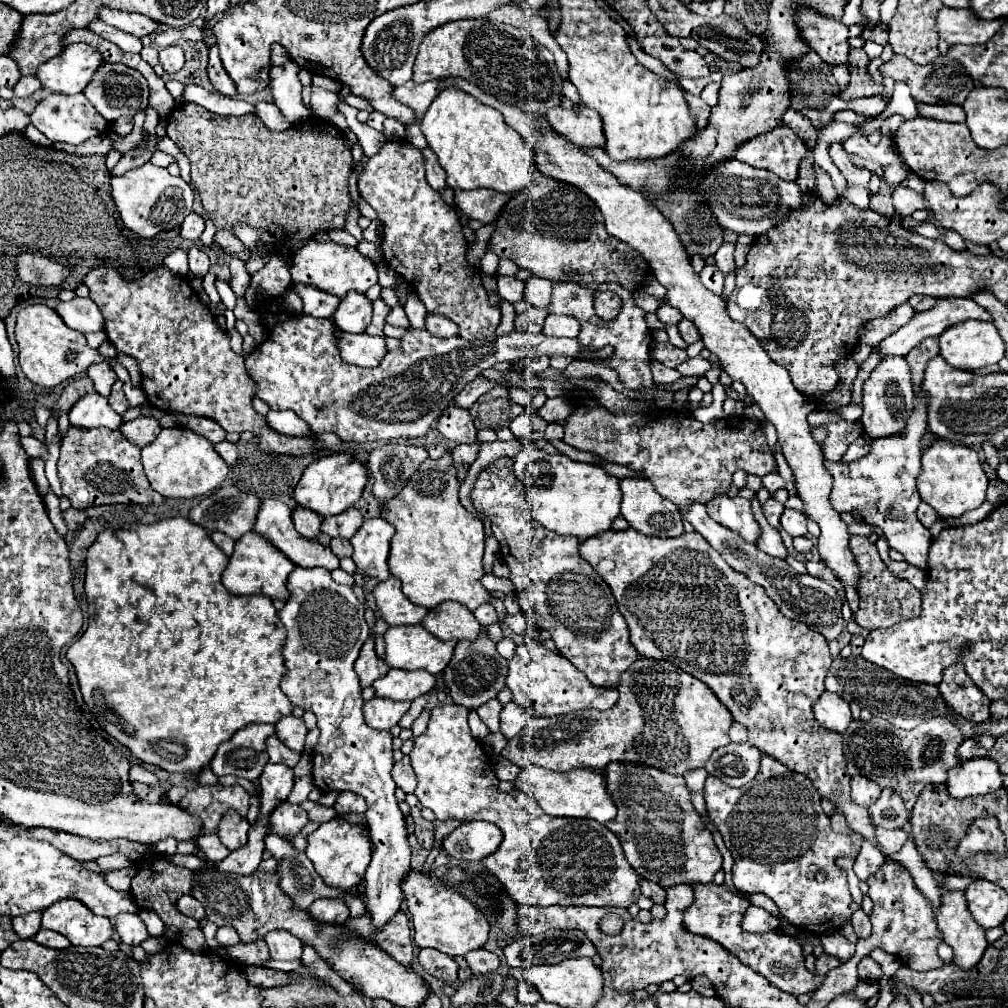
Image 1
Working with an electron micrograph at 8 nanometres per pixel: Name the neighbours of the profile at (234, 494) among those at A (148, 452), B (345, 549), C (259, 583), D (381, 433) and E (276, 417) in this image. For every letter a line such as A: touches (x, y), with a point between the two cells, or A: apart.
A: touches (214, 491)
B: apart
C: touches (243, 535)
D: apart
E: apart

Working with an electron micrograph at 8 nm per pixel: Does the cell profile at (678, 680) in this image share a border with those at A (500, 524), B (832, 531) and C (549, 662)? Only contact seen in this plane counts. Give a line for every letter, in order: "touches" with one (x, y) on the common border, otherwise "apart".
A: touches (625, 671)
B: apart
C: touches (582, 709)

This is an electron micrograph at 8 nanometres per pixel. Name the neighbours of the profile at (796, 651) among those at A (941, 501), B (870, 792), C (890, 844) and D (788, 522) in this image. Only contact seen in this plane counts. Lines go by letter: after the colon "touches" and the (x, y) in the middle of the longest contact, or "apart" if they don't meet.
A: apart
B: touches (851, 798)
C: touches (874, 838)
D: apart

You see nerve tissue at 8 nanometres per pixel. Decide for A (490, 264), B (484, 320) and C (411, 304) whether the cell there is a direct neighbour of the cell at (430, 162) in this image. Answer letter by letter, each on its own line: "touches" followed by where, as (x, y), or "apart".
A: apart
B: touches (425, 174)
C: apart

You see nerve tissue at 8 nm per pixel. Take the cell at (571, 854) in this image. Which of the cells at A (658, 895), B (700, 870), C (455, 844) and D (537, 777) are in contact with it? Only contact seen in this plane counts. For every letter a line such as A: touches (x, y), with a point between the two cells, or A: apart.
A: touches (639, 886)
B: touches (623, 851)
C: touches (491, 823)
D: touches (556, 815)

